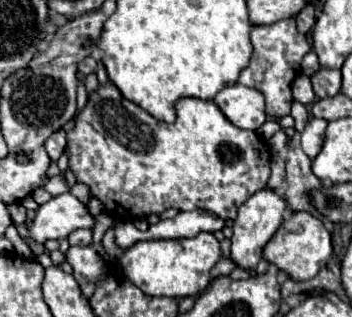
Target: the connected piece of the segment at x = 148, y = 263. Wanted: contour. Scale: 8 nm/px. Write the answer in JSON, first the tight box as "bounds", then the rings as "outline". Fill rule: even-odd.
{"bounds":[120,233,222,297],"outline":[[[200,233],[192,239],[152,239],[138,241],[120,257],[122,273],[142,293],[152,297],[190,297],[204,291],[210,283],[210,269],[222,259],[220,243],[212,233]]]}

